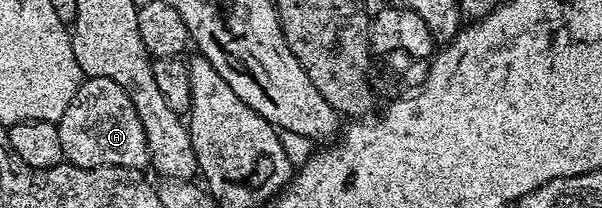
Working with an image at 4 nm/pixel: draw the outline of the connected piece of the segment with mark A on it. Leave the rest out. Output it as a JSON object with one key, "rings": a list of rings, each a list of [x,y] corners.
{"rings":[[[89,77],[81,80],[78,91],[66,107],[66,115],[56,122],[58,139],[62,139],[64,161],[83,169],[98,167],[149,168],[146,131],[142,131],[142,119],[130,103],[130,95],[114,79]]]}

